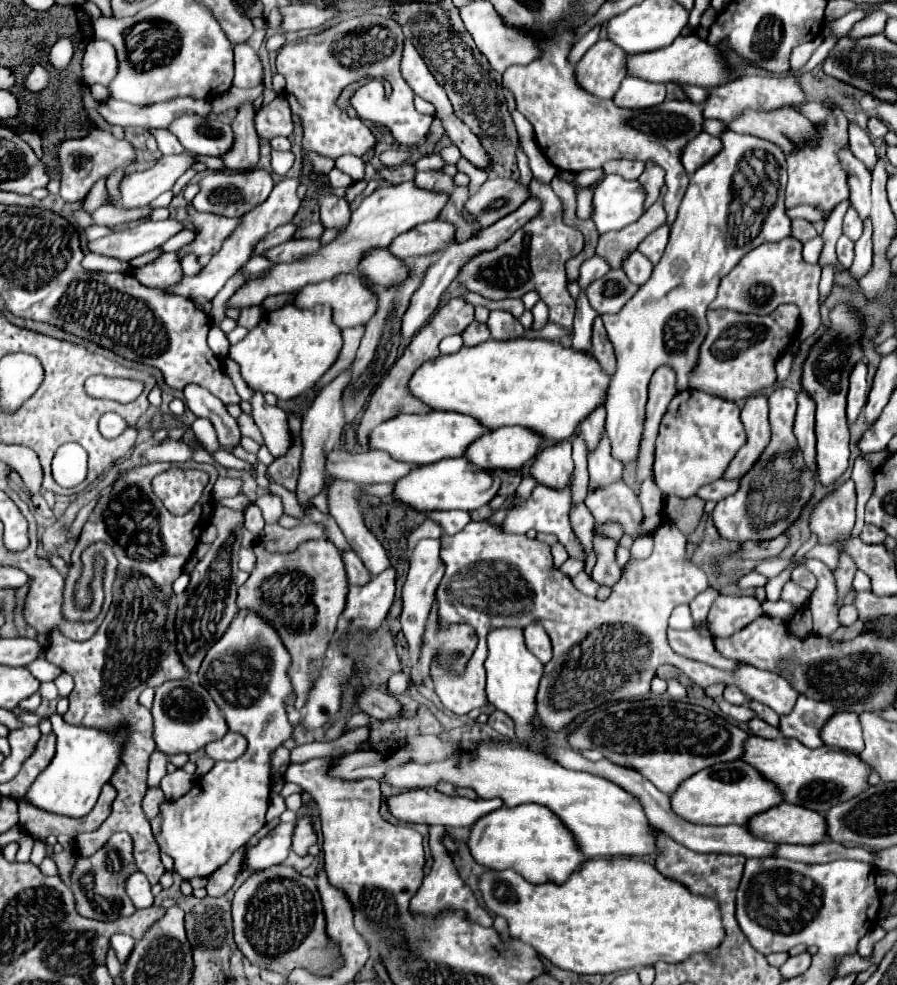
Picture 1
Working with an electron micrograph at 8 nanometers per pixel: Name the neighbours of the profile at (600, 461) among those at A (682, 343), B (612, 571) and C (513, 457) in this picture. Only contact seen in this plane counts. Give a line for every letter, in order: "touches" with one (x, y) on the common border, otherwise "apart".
A: touches (611, 449)
B: apart
C: apart

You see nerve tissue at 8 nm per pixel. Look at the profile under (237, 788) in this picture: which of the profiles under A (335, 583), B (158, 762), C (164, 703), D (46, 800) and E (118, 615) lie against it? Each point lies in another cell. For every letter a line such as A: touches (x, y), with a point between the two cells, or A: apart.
A: touches (280, 640)
B: apart
C: touches (214, 702)
D: apart
E: touches (157, 843)

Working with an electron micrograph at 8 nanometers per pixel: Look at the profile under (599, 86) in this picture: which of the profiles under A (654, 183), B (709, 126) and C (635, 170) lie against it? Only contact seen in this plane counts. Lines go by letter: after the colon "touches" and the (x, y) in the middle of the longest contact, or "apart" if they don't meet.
A: apart
B: apart
C: apart

